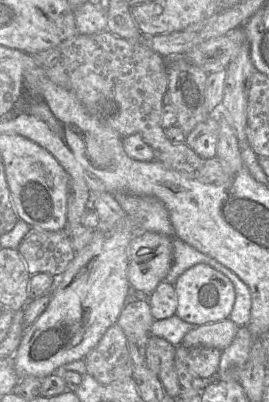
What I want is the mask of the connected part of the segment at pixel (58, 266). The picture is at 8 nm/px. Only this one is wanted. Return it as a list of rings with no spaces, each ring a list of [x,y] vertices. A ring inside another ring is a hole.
[[[31,228],[17,248],[30,275],[47,273],[60,277],[75,252],[66,231],[46,231]]]

